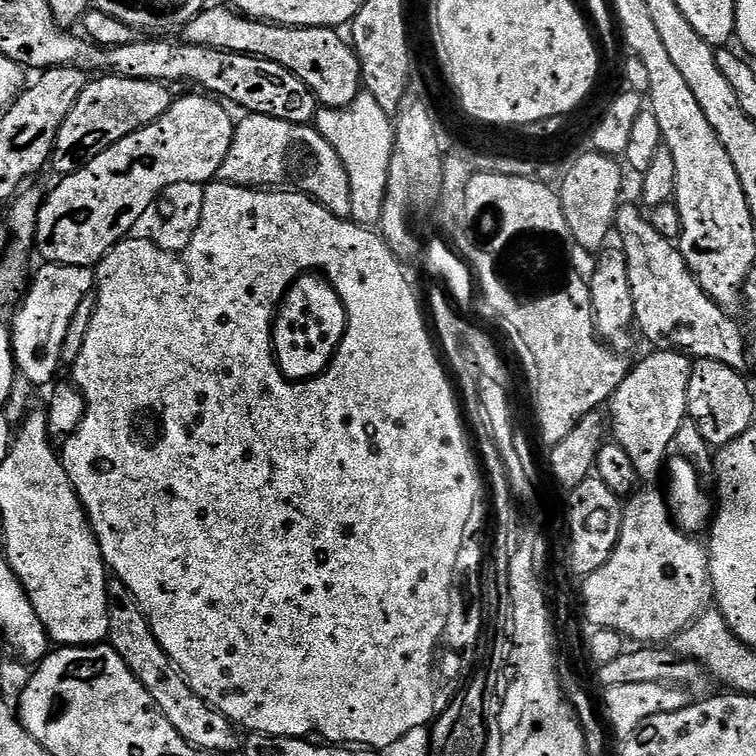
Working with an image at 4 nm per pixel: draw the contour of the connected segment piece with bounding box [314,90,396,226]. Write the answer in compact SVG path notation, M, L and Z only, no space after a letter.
M359 92L345 108L321 107L316 113L314 127L338 150L342 166L350 176L351 219L365 226L379 225L382 218L383 203L386 202L387 176L390 170L392 147L395 144L393 117L382 106L378 106L371 94Z

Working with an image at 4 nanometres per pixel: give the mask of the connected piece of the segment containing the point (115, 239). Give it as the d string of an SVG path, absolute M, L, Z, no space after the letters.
M196 94L200 96L184 96L173 99L172 105L166 110L166 114L162 114L153 124L148 124L144 128L140 128L136 132L131 132L126 138L122 138L114 146L110 146L106 150L102 150L89 164L78 169L74 174L63 177L59 181L60 185L53 190L52 193L43 197L40 205L40 213L38 214L38 222L36 223L36 239L34 241L35 251L40 251L40 260L49 264L69 264L70 266L82 266L83 268L92 268L99 264L113 246L120 243L127 236L128 231L138 222L138 218L142 218L142 214L146 212L150 206L150 202L154 202L155 194L158 190L164 190L166 186L174 186L178 182L194 182L195 184L206 184L217 179L220 172L222 162L226 162L226 154L230 154L230 146L232 139L236 133L236 125L234 116L227 112L229 109L225 107L219 99L213 98L208 94Z

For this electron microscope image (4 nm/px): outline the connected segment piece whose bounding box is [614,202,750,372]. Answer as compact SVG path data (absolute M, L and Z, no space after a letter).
M628 202L621 203L616 211L615 231L620 232L619 247L622 249L628 269L630 270L630 294L634 294L635 327L652 343L656 350L671 350L682 352L693 361L713 360L722 362L722 366L730 366L735 372L744 372L750 361L746 351L744 332L736 325L737 321L723 312L720 307L704 293L702 286L694 278L688 268L686 258L682 258L679 247L672 244L635 208Z

